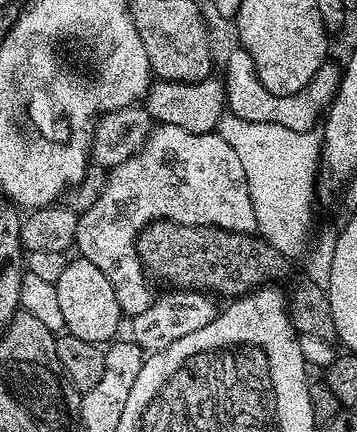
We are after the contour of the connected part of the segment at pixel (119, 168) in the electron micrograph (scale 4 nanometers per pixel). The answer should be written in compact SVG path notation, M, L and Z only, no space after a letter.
M166 123L154 126L142 142L139 153L134 153L112 168L98 200L78 214L76 254L91 261L91 265L95 265L95 269L99 269L99 273L111 281L111 289L115 289L115 301L119 301L122 316L132 317L143 313L143 309L155 301L155 294L149 288L147 272L137 256L136 241L146 227L158 221L180 223L186 227L216 227L218 231L226 233L256 232L255 209L251 205L243 164L235 154L235 149L223 141L220 133L187 133L187 129L179 129L179 125Z

